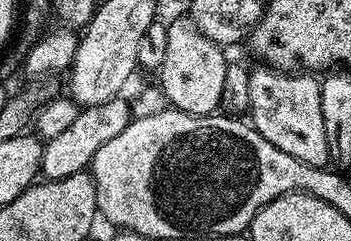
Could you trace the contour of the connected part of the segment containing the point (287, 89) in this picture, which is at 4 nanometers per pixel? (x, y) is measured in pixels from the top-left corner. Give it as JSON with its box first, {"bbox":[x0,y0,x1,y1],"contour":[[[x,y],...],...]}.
{"bbox":[249,65,331,168],"contour":[[[259,65],[249,72],[249,121],[269,143],[311,167],[326,168],[331,158],[320,110],[320,80],[311,73],[270,69]]]}

